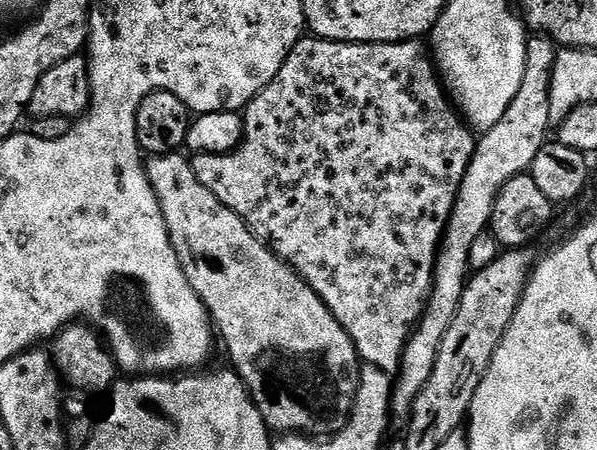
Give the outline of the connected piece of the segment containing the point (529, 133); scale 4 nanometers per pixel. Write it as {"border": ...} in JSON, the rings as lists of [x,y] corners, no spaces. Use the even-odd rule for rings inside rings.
{"border":[[[536,33],[529,38],[526,45],[526,73],[522,73],[522,86],[518,88],[514,101],[510,101],[506,117],[502,117],[494,129],[483,132],[477,138],[474,157],[466,169],[466,177],[462,177],[462,189],[459,190],[450,221],[444,230],[440,251],[436,254],[432,292],[424,316],[408,339],[400,370],[394,379],[390,415],[400,425],[407,424],[418,393],[422,393],[426,381],[430,381],[430,373],[434,373],[434,365],[438,361],[442,337],[446,337],[446,329],[450,329],[450,321],[454,321],[458,313],[464,286],[470,278],[470,247],[491,228],[494,205],[506,181],[525,174],[549,138],[548,130],[553,126],[550,121],[550,81],[554,77],[557,50],[557,44],[546,35]]]}

